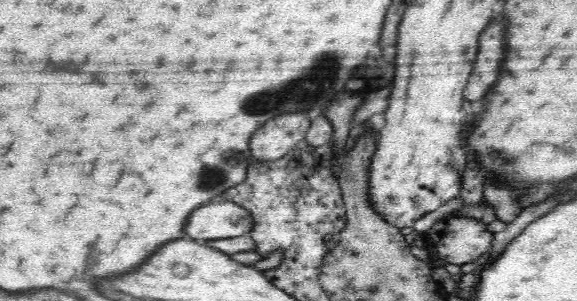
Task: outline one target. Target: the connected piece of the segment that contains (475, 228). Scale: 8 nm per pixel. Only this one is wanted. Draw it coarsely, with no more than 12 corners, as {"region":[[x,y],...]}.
{"region":[[455,213],[421,235],[445,263],[475,262],[491,248],[487,224]]}

